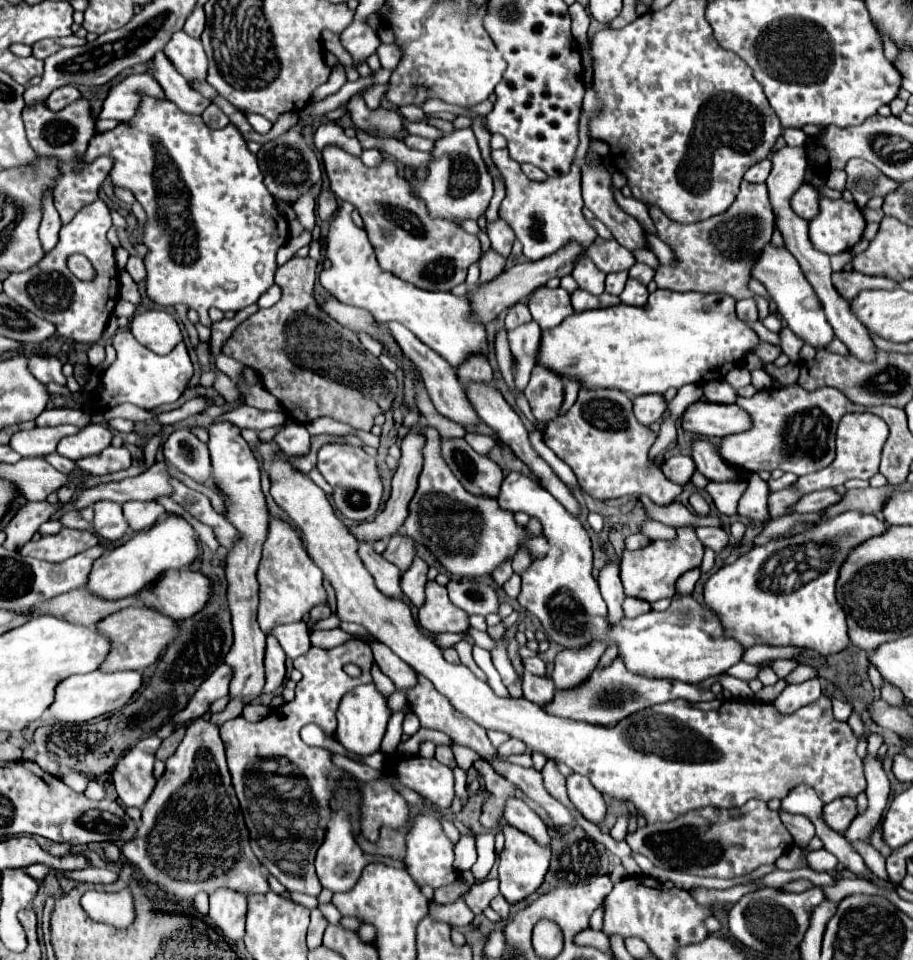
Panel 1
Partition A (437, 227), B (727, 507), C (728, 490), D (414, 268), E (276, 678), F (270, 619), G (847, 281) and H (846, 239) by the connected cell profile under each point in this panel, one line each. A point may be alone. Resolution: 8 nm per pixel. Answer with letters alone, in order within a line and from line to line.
A D
B C
E
F
G
H

